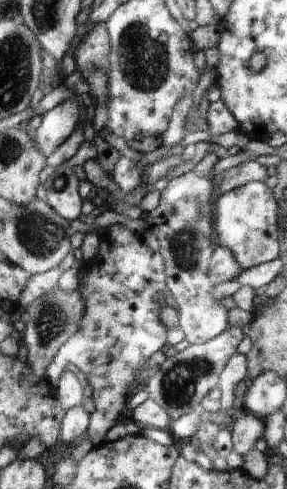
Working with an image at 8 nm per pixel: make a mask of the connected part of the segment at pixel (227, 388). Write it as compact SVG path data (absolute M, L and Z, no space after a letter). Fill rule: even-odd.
M234 354L219 375L217 388L221 391L221 409L230 413L236 401L236 385L242 380L247 380L247 359L245 355Z

